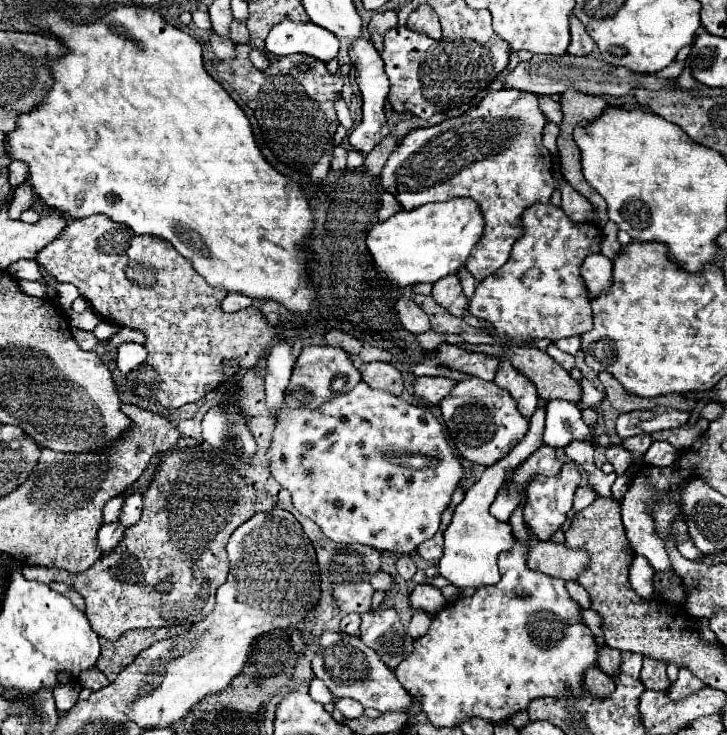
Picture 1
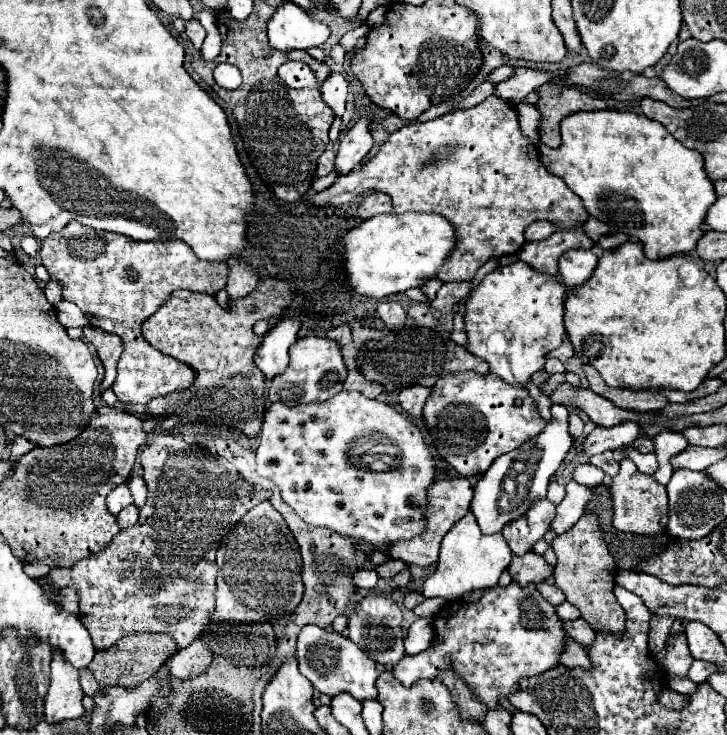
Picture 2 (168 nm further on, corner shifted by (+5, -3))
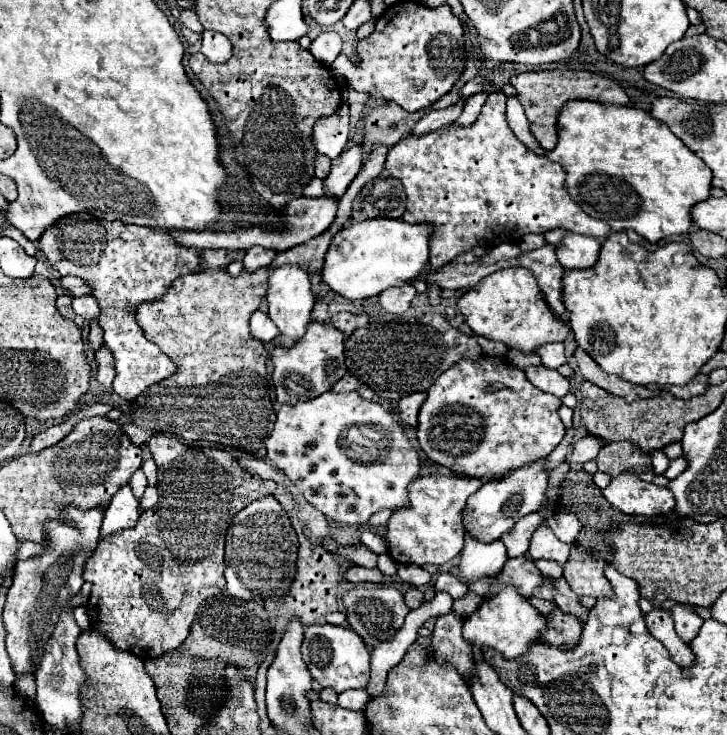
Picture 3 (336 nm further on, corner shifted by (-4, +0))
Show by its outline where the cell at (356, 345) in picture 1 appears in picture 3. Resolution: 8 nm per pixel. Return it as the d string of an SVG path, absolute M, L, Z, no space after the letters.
M335 313L331 315L331 325L339 329L345 337L349 337L355 329L363 327L369 321L367 315L353 315L353 313Z

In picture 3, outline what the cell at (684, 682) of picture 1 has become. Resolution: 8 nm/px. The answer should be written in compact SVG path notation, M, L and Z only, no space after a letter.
M675 605L671 611L673 611L677 635L681 637L683 643L691 643L699 631L699 627L703 625L703 619L685 605Z

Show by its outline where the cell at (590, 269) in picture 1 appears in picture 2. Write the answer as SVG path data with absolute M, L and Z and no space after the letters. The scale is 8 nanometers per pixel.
M568 250L558 260L558 270L564 278L564 284L574 288L584 284L590 278L598 264L598 256L592 250Z

